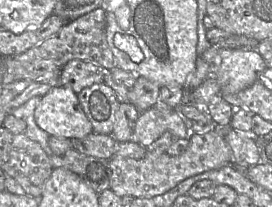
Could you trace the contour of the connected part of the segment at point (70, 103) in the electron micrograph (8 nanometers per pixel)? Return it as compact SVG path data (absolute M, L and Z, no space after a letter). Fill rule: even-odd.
M56 86L40 98L34 119L49 136L74 139L93 133L77 94L65 86Z

